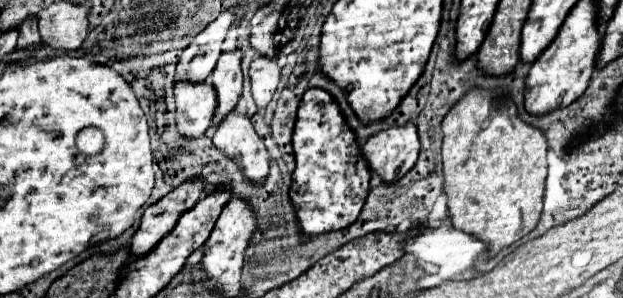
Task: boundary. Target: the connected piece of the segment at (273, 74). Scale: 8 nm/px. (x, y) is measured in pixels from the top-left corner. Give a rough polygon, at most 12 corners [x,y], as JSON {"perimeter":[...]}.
{"perimeter":[[258,56],[250,64],[252,96],[264,110],[278,86],[278,62]]}

